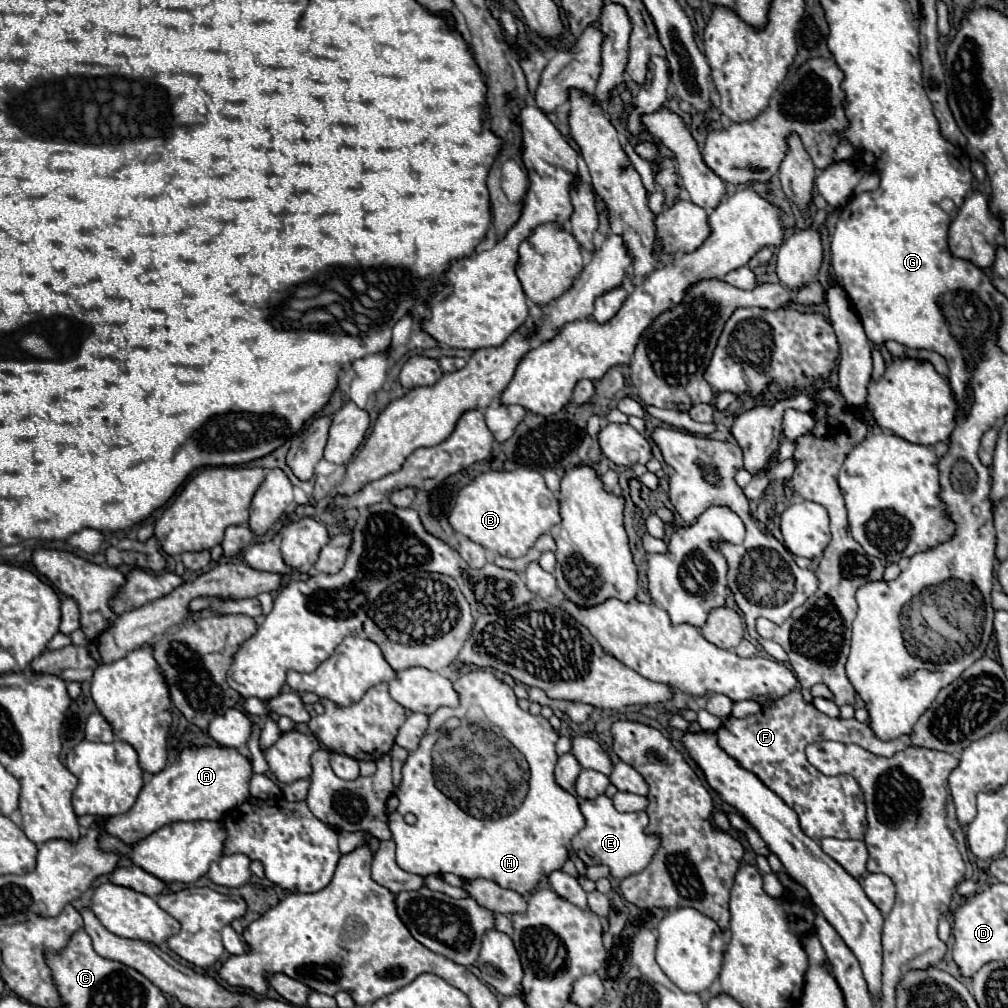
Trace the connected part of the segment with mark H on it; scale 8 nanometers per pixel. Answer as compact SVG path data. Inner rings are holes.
M473 669L459 677L453 687L459 691L461 705L455 709L443 707L429 717L429 729L421 739L417 751L409 753L403 765L401 787L395 791L399 807L389 815L389 827L393 841L397 843L397 865L403 871L417 875L443 875L455 873L465 881L489 879L505 889L513 889L521 895L531 893L541 879L561 869L571 853L571 839L585 827L585 817L579 811L577 799L555 783L553 767L557 763L555 743L559 735L551 729L549 721L541 715L531 715L517 705L513 689L501 683L493 671ZM451 717L467 719L499 737L505 737L517 747L529 763L529 793L523 805L497 821L475 819L461 811L449 797L445 797L433 779L431 749L437 739L447 733L445 721ZM405 813L417 817L415 825L403 821Z

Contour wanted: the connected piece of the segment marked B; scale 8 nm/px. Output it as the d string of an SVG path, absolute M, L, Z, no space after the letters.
M531 469L489 471L461 487L447 517L449 525L463 537L503 557L523 557L531 543L561 521L559 499L547 489L541 473Z

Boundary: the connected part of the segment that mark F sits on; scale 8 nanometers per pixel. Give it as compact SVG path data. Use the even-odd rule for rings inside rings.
M791 691L789 695L785 695L783 699L779 699L779 703L775 703L771 709L759 711L751 717L745 719L727 719L725 725L719 727L717 731L719 735L719 745L733 757L739 761L741 767L747 767L749 771L753 771L773 793L777 793L791 809L797 811L799 821L801 821L801 829L815 841L823 839L823 837L837 837L837 839L863 839L865 837L865 827L867 827L867 819L865 819L865 803L863 803L863 793L857 785L857 781L851 775L835 775L835 777L825 777L821 771L817 771L805 757L805 747L809 743L815 741L841 741L841 743L857 743L863 749L875 753L875 755L883 755L883 757L891 757L903 749L907 749L911 745L909 735L901 735L897 739L889 739L889 741L881 741L869 725L859 723L857 719L831 718L819 711L815 711L813 705L807 705L801 697L801 691Z

